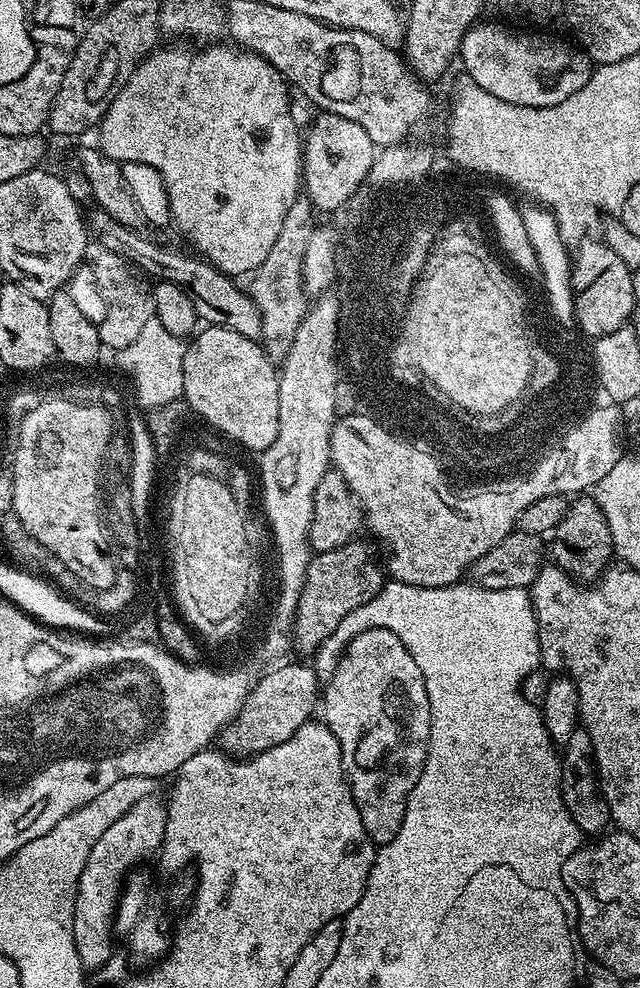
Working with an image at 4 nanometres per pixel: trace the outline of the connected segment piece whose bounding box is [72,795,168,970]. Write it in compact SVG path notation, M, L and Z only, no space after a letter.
M159 795L147 796L134 802L114 826L109 826L106 834L94 842L94 850L90 850L90 858L86 858L86 866L80 875L80 881L76 887L76 901L74 902L74 946L78 946L78 958L86 970L95 970L106 966L106 962L113 959L112 940L114 941L114 925L116 923L116 908L120 905L120 893L129 876L141 867L140 864L147 856L155 857L160 847L164 845L166 834L166 818L168 817L168 805Z

